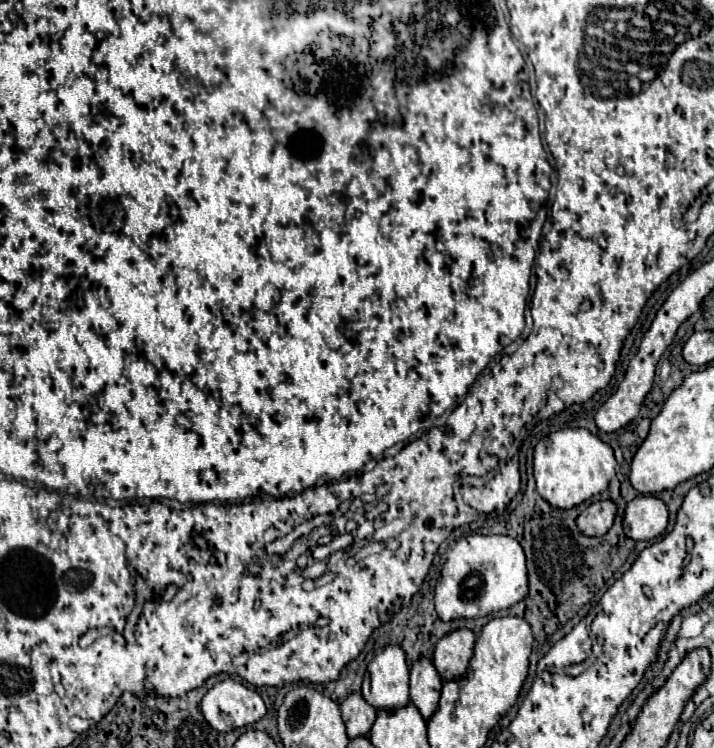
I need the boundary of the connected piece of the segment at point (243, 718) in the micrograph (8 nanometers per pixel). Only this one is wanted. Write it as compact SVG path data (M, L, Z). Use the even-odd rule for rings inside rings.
M232 678L214 684L204 694L200 710L206 722L218 732L230 732L248 726L266 714L260 694Z

